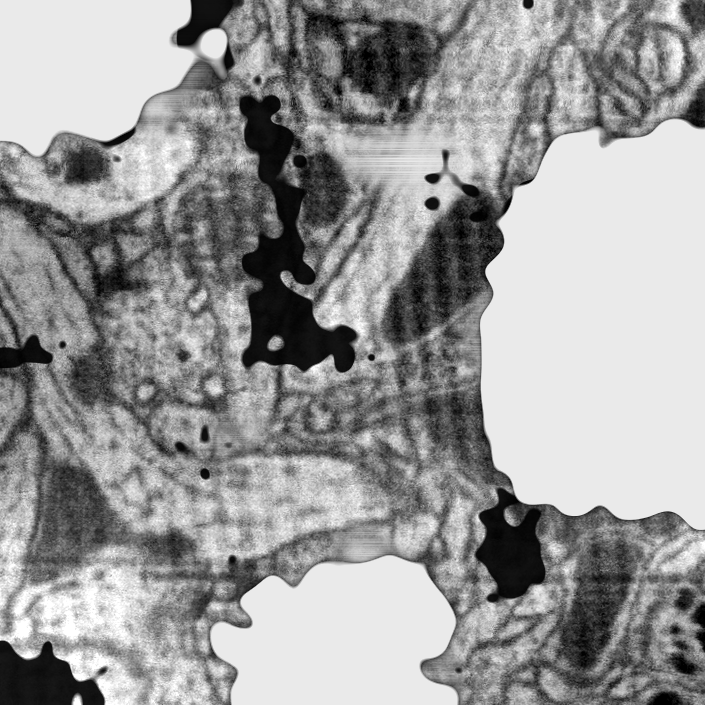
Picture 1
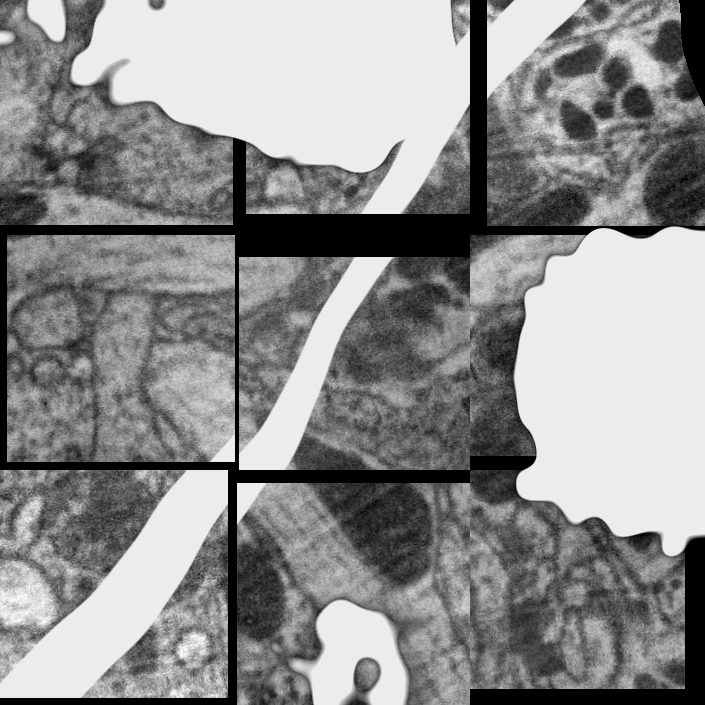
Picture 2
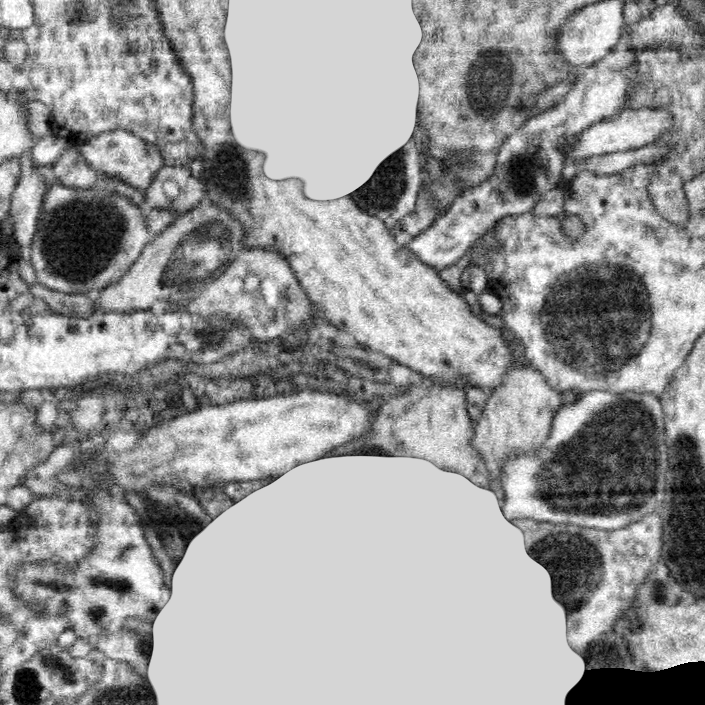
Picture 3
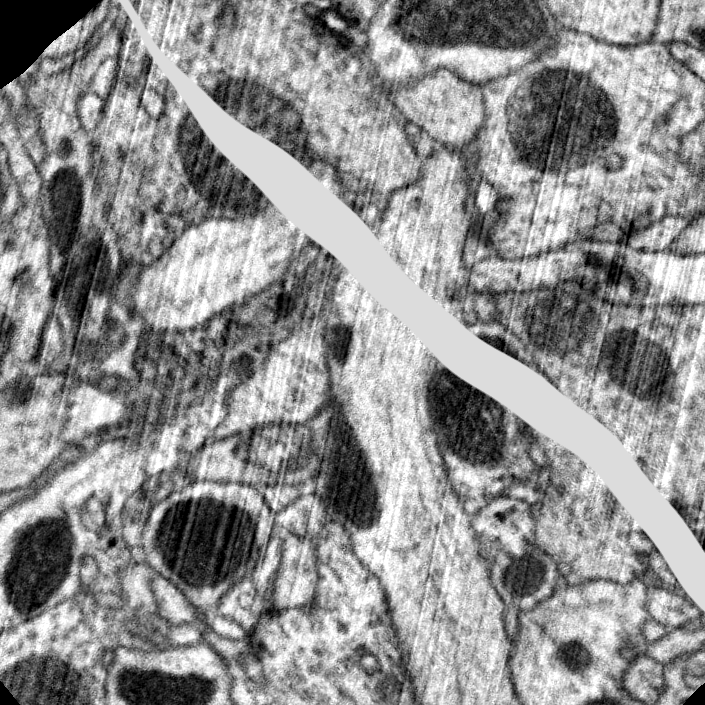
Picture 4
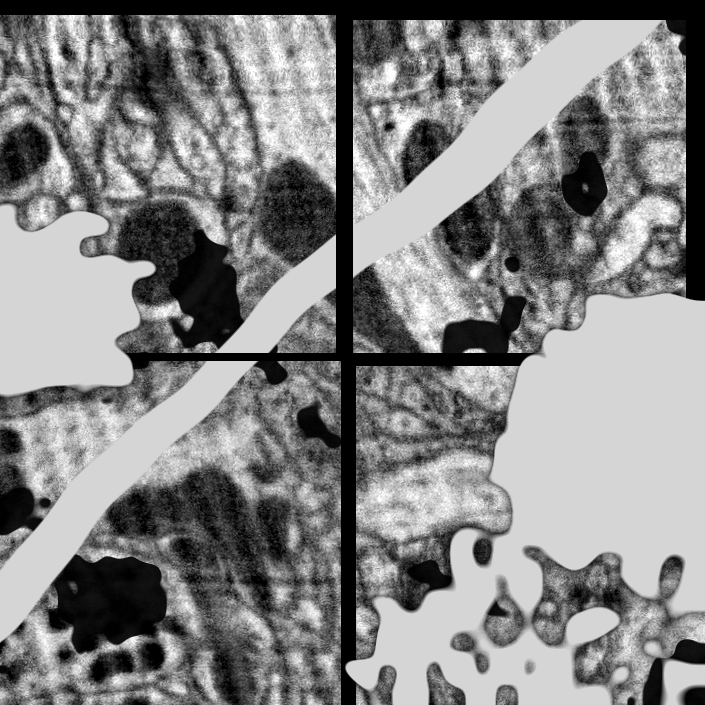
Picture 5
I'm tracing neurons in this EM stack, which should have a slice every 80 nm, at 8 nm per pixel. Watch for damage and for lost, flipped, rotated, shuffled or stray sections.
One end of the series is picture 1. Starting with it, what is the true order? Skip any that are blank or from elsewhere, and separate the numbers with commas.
1, 2, 5, 4, 3

